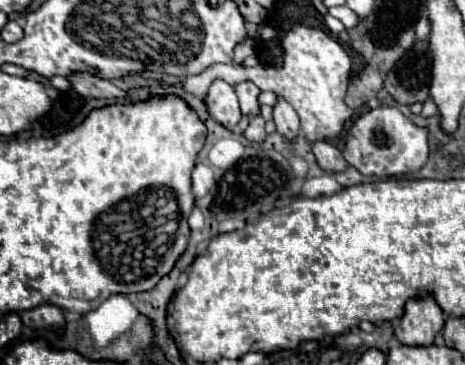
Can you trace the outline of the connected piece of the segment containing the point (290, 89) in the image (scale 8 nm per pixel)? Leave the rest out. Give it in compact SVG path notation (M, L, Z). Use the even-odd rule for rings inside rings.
M297 25L289 33L285 33L281 39L281 45L285 51L281 67L259 65L253 69L245 69L245 67L239 67L237 63L229 63L229 65L217 63L217 65L211 65L205 73L187 77L185 89L197 97L203 97L209 85L217 77L227 81L229 85L237 85L245 79L251 79L259 89L275 91L277 95L283 95L293 105L293 109L301 117L301 133L311 143L337 137L345 121L353 115L353 109L347 107L343 101L345 91L347 91L349 73L351 73L351 59L347 51L335 39L331 39L325 31L305 27L305 25Z

